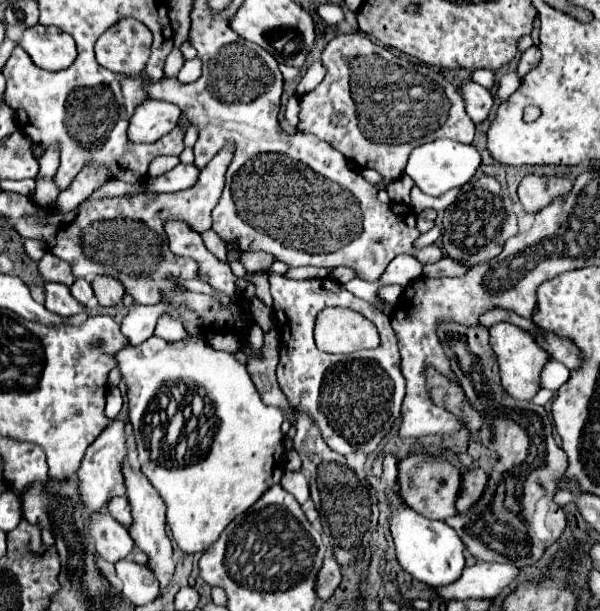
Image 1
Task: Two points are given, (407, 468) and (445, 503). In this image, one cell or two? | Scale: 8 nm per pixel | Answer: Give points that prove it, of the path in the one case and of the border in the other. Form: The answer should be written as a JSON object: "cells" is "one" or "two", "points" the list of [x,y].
{"cells":"one","points":[[444,504]]}

